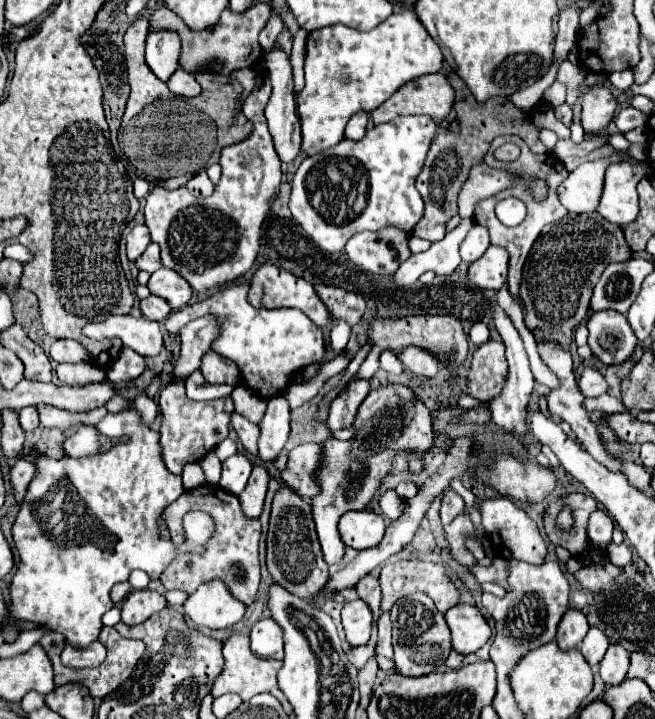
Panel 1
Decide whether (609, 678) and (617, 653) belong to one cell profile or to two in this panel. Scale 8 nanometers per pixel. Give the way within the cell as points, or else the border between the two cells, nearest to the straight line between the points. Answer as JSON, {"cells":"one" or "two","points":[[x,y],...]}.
{"cells":"one","points":[[620,668]]}

